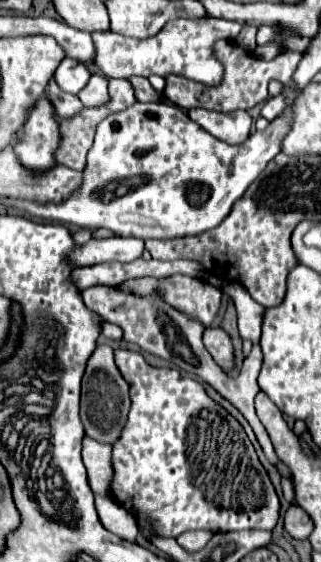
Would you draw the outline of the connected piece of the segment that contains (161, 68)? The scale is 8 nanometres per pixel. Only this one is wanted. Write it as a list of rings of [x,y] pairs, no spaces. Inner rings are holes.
[[[215,17],[205,19],[177,19],[169,21],[157,35],[149,39],[129,39],[123,35],[117,35],[113,31],[101,31],[93,33],[93,45],[95,45],[95,65],[103,71],[105,77],[131,77],[131,75],[183,75],[193,81],[205,83],[205,85],[217,85],[221,83],[223,65],[215,59],[211,47],[217,39],[235,39],[239,35],[242,26],[236,21],[225,21]]]

